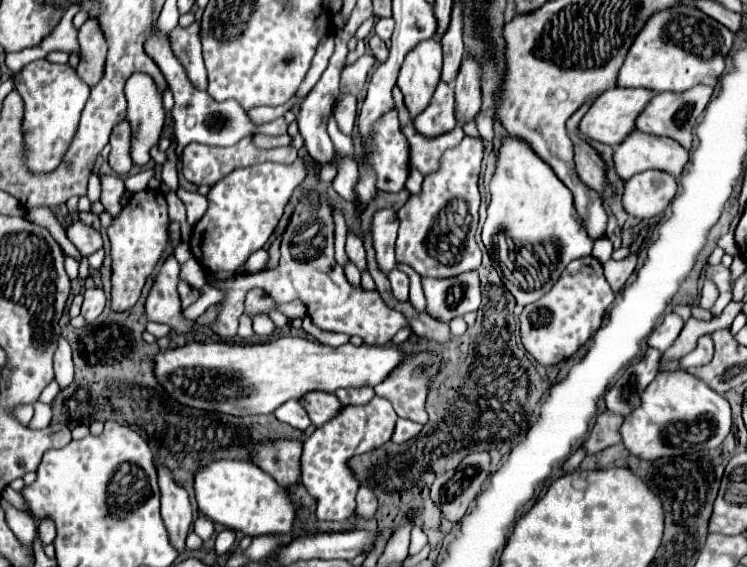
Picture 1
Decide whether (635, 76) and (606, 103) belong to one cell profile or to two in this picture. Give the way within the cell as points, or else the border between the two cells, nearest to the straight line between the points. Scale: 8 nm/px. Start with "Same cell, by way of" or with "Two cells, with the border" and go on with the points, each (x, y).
Two cells, with the border (617, 86), (623, 88), (635, 87), (637, 89), (652, 90), (655, 94)

